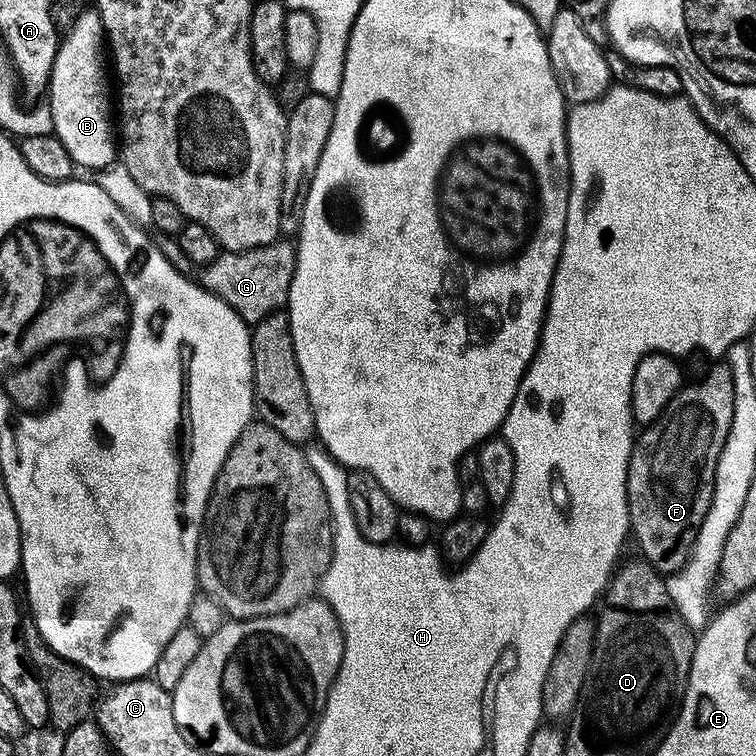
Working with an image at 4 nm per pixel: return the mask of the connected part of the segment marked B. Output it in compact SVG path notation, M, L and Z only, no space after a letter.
M85 10L71 21L72 29L63 33L60 47L56 50L52 76L46 89L46 103L52 115L52 131L66 146L73 165L103 170L118 160L118 136L114 131L114 108L108 105L108 84L110 88L110 68L106 63L106 37L95 10Z

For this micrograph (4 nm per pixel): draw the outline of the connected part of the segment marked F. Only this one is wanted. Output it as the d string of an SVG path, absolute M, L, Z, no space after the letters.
M716 362L713 364L716 365L697 384L688 382L681 387L679 394L668 403L666 410L660 415L660 419L655 420L653 424L647 425L641 431L644 433L641 436L639 433L635 437L632 446L632 457L628 463L628 527L630 536L633 541L636 539L636 544L640 547L641 553L639 552L639 555L661 574L676 572L690 558L696 535L706 518L706 510L710 506L712 495L714 494L714 474L716 473L718 454L722 454L722 446L726 442L726 434L729 433L732 419L734 418L734 374L730 374L727 363Z

